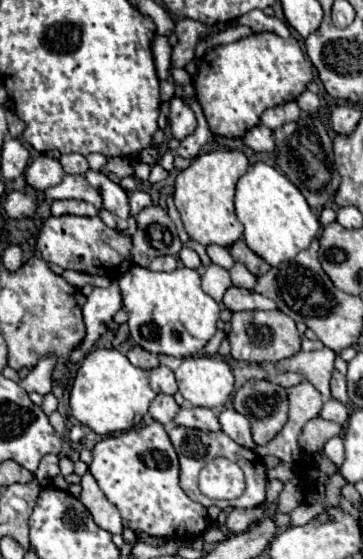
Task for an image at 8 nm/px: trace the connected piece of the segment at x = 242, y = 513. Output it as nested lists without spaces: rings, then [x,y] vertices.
[[[234,508],[234,510],[228,514],[224,526],[226,526],[232,534],[240,534],[240,532],[248,530],[250,522],[258,522],[258,520],[262,518],[262,514],[264,514],[264,510],[260,510],[260,508],[254,508],[254,510],[250,510],[250,508]]]

